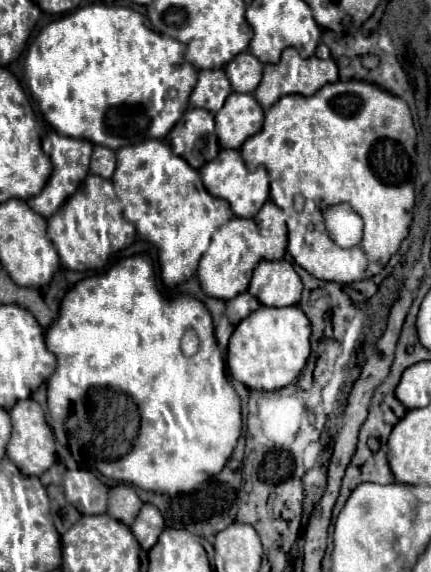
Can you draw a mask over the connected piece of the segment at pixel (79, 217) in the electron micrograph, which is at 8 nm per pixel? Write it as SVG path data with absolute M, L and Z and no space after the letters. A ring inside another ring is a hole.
M89 174L79 186L79 192L75 192L75 196L71 196L63 208L47 220L47 236L57 248L61 264L69 270L103 268L117 250L127 248L141 238L135 224L123 216L123 206L111 180L103 180L95 174Z

